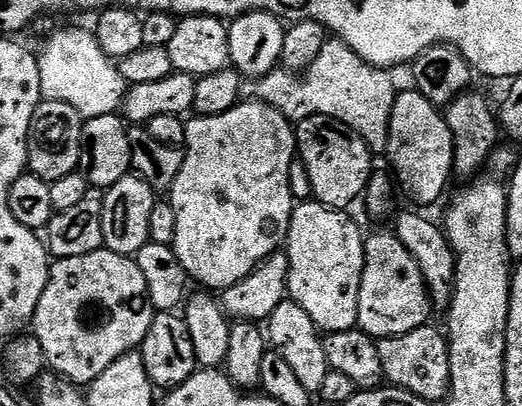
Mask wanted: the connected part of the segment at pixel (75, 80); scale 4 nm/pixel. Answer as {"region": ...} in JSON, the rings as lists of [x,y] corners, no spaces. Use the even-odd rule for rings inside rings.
{"region":[[[67,27],[64,31],[55,31],[48,37],[43,52],[38,52],[37,58],[43,99],[73,105],[84,120],[113,115],[122,108],[129,84],[121,77],[118,66],[101,49],[94,30]]]}

